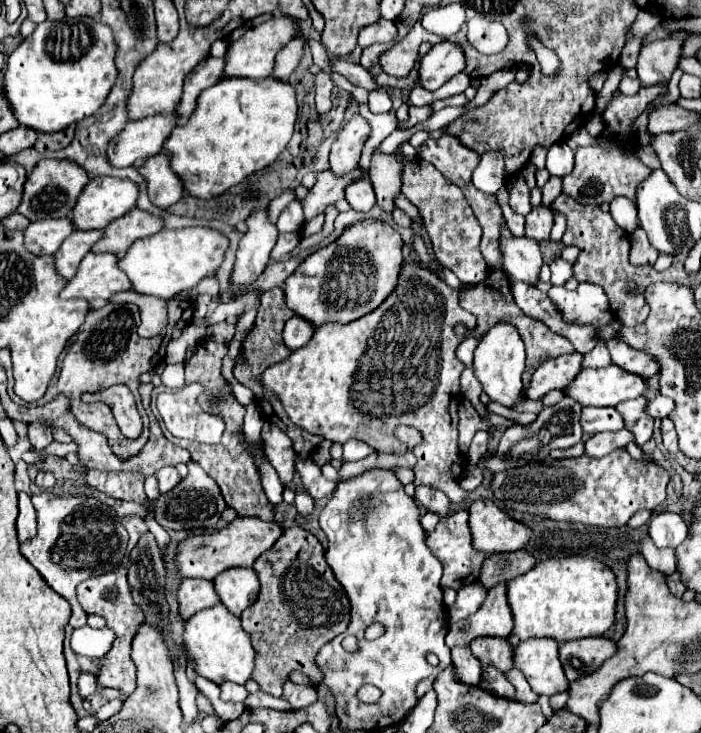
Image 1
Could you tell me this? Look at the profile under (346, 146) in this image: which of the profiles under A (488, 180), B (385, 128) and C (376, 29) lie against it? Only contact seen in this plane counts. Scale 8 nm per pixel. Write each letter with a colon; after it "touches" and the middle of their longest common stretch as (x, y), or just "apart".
A: apart
B: touches (366, 138)
C: apart

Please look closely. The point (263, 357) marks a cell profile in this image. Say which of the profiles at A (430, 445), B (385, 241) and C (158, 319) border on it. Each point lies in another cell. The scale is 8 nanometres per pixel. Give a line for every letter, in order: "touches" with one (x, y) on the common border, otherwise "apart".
A: touches (268, 388)
B: touches (285, 301)
C: apart

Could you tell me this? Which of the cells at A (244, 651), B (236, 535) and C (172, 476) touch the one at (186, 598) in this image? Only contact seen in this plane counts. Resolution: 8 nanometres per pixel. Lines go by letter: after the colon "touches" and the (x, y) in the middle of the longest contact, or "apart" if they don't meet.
A: touches (202, 610)
B: touches (199, 578)
C: apart

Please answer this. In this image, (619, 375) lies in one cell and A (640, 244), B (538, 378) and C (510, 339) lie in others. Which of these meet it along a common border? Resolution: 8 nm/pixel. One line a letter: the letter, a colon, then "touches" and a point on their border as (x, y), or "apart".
A: apart
B: touches (573, 379)
C: apart

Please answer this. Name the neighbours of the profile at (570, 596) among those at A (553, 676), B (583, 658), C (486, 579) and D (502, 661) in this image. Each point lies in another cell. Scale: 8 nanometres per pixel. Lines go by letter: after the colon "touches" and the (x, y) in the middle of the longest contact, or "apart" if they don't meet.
A: touches (538, 637)
B: touches (581, 637)
C: touches (523, 573)
D: touches (509, 643)

